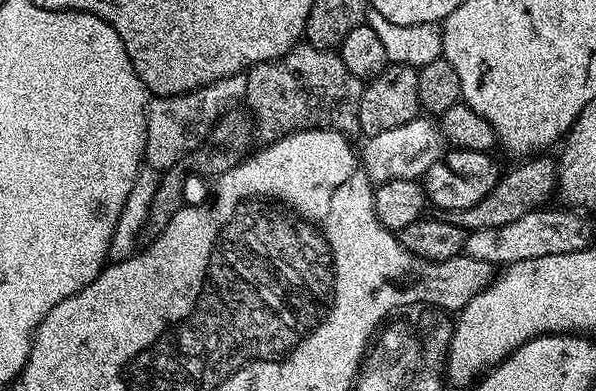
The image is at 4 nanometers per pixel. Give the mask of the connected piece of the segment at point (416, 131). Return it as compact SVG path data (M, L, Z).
M425 115L411 119L411 123L403 123L403 127L391 127L391 131L379 131L379 135L368 138L364 143L365 146L360 146L359 156L369 180L374 183L391 179L424 178L427 167L431 167L431 163L439 160L447 149L447 142L441 136L440 124Z

